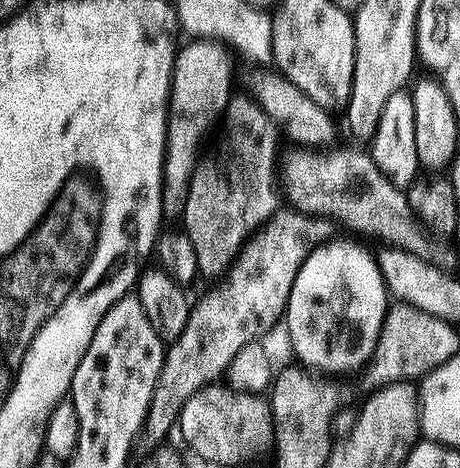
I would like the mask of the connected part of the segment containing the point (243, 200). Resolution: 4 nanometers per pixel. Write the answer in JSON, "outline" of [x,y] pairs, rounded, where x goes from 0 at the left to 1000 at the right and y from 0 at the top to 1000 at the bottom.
{"outline":[[[507,199],[493,226],[483,237],[487,280],[478,286],[478,306],[463,329],[446,327],[426,348],[426,365],[417,370],[417,389],[409,395],[409,425],[396,468],[398,498],[417,515],[426,541],[426,560],[443,560],[443,568],[470,568],[485,588],[513,551],[504,534],[524,534],[513,517],[530,524],[548,500],[539,483],[557,466],[580,472],[574,462],[589,464],[604,447],[604,415],[583,415],[583,389],[574,389],[574,363],[583,363],[583,321],[604,321],[591,308],[591,286],[602,280],[583,241],[563,231],[554,207]]]}

